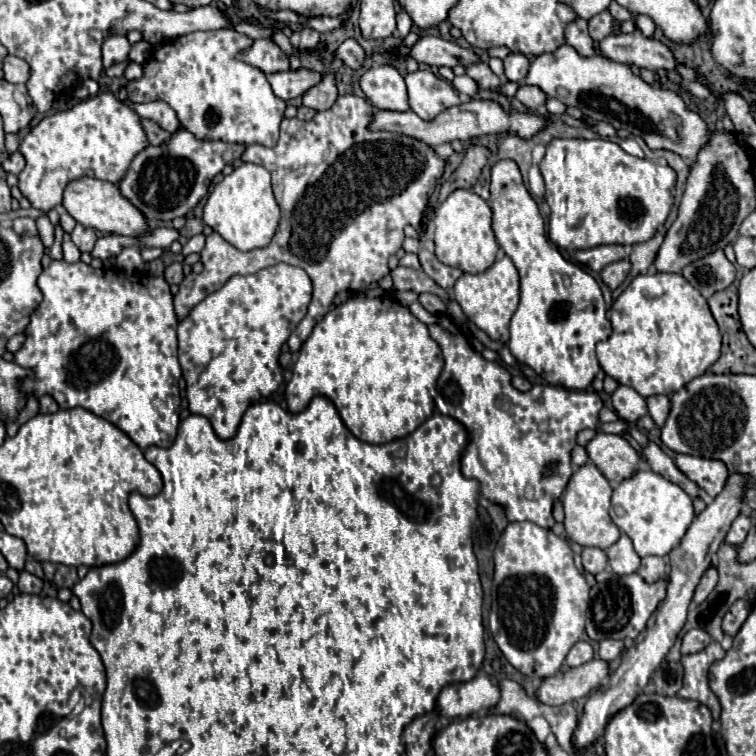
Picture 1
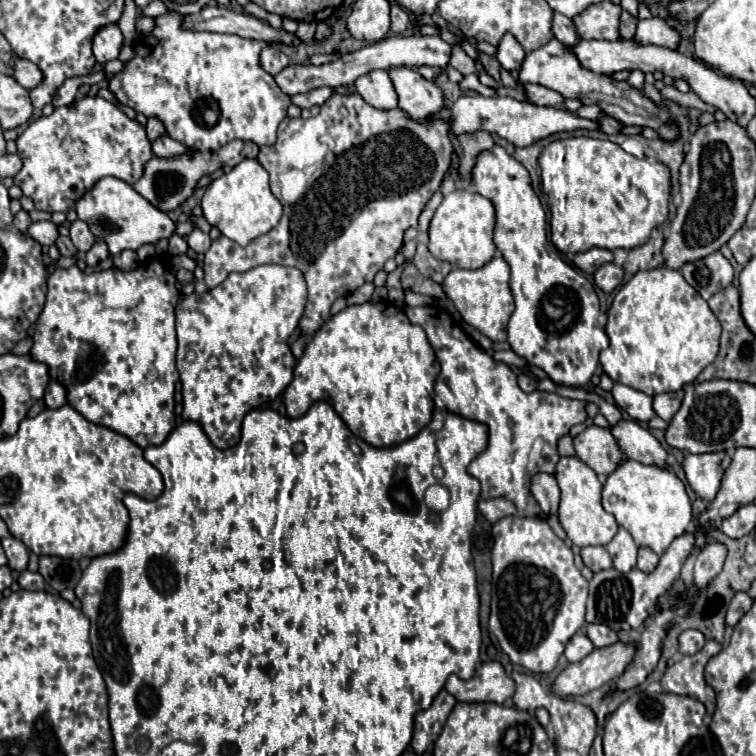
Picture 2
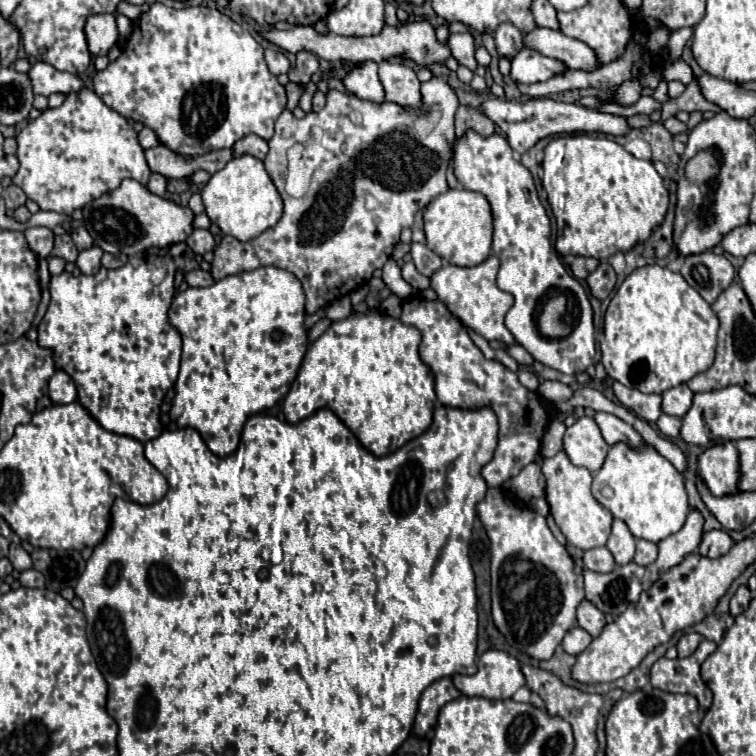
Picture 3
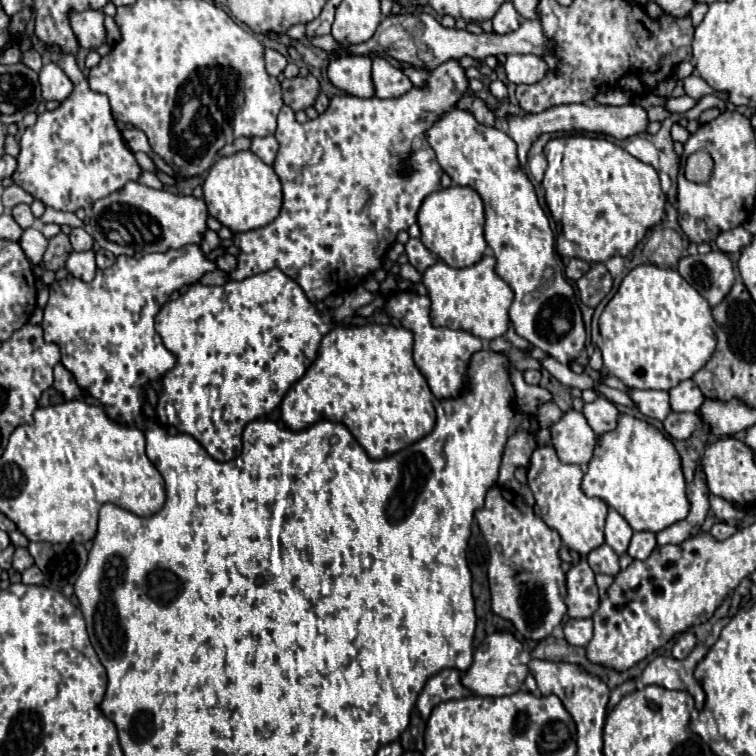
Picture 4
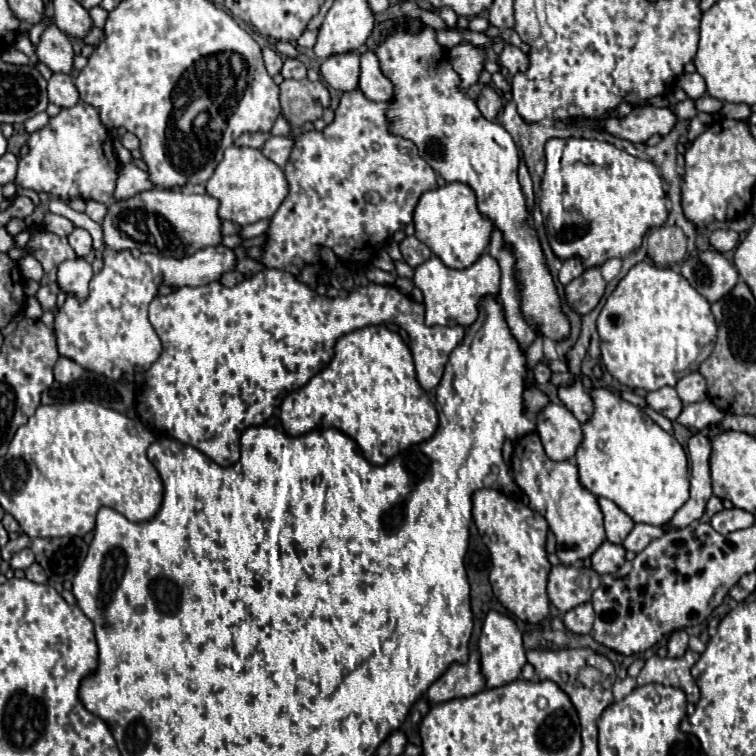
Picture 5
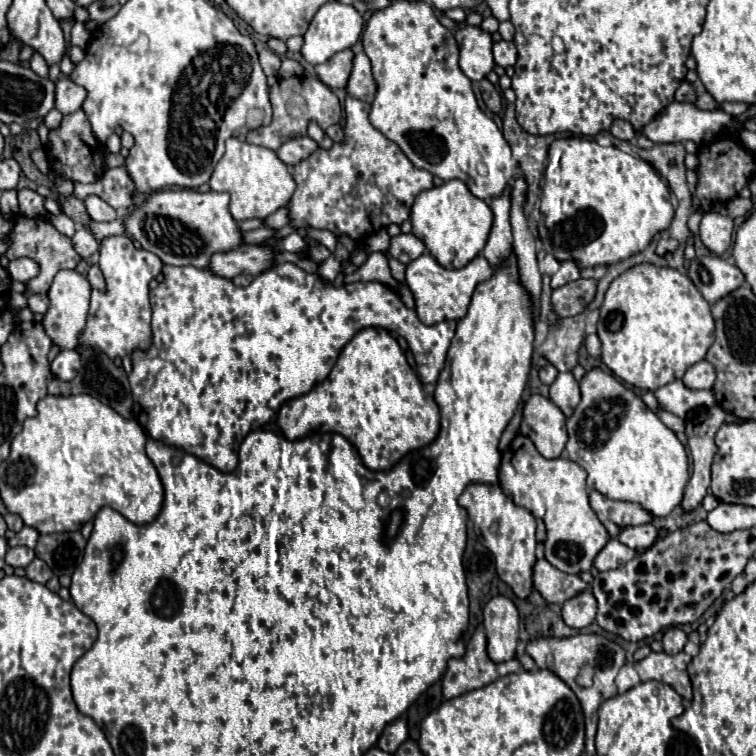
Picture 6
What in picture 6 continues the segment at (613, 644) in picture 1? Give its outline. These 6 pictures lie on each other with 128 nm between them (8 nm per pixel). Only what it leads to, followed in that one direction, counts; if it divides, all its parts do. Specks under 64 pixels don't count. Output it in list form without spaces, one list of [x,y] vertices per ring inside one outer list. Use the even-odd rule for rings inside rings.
[[[544,558],[536,560],[532,568],[532,584],[534,590],[538,590],[546,602],[556,602],[556,604],[564,604],[568,598],[580,594],[588,586],[586,582],[582,582],[580,576],[560,572]]]

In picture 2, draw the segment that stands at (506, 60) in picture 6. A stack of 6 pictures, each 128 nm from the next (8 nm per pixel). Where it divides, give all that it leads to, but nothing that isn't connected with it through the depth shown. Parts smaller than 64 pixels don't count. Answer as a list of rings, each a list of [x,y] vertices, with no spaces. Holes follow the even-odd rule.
[[[556,38],[544,44],[544,48],[538,48],[526,54],[518,70],[518,80],[522,84],[546,86],[550,90],[560,92],[564,98],[578,98],[582,100],[582,104],[598,104],[608,116],[616,118],[624,126],[636,124],[636,126],[654,128],[664,140],[674,140],[678,136],[678,130],[670,120],[668,108],[658,108],[652,100],[648,100],[640,90],[632,88],[628,82],[614,82],[606,74],[594,74],[594,72],[588,72],[586,68],[580,68],[580,62],[576,60],[576,56],[572,56],[572,52],[568,52],[568,48]]]

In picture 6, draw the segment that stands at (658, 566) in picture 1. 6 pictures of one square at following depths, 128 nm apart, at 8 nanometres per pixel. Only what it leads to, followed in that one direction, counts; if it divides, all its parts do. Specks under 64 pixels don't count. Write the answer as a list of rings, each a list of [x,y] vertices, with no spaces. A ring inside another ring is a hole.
[[[642,524],[642,526],[628,526],[622,528],[622,532],[618,534],[618,540],[622,544],[626,544],[632,550],[646,550],[656,538],[656,528],[652,524]]]

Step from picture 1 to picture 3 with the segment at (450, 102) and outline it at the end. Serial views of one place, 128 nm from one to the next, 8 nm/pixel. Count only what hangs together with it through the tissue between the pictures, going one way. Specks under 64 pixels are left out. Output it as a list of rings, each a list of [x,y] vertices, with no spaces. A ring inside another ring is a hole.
[[[384,60],[378,64],[378,76],[388,102],[400,106],[420,106],[420,80],[416,72],[400,60]]]

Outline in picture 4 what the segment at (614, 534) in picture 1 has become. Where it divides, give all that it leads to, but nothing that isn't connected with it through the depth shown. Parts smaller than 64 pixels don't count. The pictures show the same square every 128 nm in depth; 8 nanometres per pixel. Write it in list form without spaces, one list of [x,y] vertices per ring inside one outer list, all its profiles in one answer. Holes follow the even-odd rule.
[[[538,446],[530,456],[528,466],[528,486],[534,493],[536,505],[541,509],[541,517],[560,534],[560,540],[578,554],[588,554],[600,544],[604,544],[604,520],[608,506],[600,498],[588,498],[582,488],[582,468],[576,464],[564,464],[558,460],[552,446]]]

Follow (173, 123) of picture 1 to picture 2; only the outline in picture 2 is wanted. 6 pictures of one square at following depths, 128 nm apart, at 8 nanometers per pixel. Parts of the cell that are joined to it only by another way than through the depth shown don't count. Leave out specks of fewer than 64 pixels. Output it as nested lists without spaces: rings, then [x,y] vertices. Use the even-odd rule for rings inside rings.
[[[150,118],[150,120],[148,120],[148,124],[146,124],[146,134],[148,134],[148,140],[150,140],[150,142],[156,140],[156,138],[160,138],[164,132],[166,132],[166,128],[164,128],[164,124],[162,124],[160,120],[156,120],[156,118]]]

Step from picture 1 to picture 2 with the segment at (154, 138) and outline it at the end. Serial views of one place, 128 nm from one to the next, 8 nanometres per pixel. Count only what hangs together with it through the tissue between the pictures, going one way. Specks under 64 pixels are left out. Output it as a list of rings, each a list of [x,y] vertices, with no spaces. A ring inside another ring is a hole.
[[[168,134],[160,136],[154,144],[152,144],[152,152],[158,158],[172,158],[172,156],[192,156],[192,150],[188,150],[184,144],[174,142]]]

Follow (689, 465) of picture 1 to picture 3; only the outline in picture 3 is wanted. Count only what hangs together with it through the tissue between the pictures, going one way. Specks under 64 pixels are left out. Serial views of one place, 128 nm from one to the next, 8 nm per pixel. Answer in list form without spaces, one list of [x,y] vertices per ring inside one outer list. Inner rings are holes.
[[[734,442],[716,444],[698,456],[698,476],[714,496],[736,494],[740,484],[740,460]]]

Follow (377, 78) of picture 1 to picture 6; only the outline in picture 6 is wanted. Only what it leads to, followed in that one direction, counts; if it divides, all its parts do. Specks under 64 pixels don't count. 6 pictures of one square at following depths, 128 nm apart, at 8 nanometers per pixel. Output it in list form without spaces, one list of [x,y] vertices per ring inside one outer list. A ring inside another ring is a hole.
[[[350,48],[334,54],[330,60],[314,66],[318,78],[330,86],[330,88],[344,88],[344,84],[348,82],[348,72],[352,70],[352,60],[354,54]]]

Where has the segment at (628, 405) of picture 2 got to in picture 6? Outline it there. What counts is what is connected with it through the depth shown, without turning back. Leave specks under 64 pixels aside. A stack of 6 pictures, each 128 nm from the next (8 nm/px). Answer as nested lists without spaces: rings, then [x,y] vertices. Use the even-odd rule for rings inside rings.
[[[674,380],[662,388],[658,388],[656,398],[660,402],[660,406],[680,418],[686,418],[690,412],[694,410],[704,410],[716,404],[712,390],[692,390],[688,386],[684,386],[682,380]]]

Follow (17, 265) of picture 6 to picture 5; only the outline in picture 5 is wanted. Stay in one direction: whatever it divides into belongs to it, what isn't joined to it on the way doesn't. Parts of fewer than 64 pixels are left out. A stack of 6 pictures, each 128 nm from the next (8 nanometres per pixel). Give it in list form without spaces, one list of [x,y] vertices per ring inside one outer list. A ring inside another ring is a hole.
[[[30,254],[20,258],[18,264],[20,264],[20,272],[22,272],[22,276],[24,276],[26,281],[38,282],[44,276],[44,270],[40,266],[40,262],[34,256],[30,256]]]

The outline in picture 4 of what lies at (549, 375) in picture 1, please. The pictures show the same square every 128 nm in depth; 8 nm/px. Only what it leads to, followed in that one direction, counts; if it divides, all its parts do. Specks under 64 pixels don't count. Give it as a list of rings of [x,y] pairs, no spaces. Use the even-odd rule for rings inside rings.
[[[460,108],[440,116],[426,132],[426,140],[452,182],[474,188],[484,200],[484,234],[498,260],[498,274],[514,292],[510,320],[516,334],[562,364],[570,364],[584,350],[584,322],[574,288],[566,282],[554,250],[550,222],[536,200],[534,186],[518,164],[514,140],[498,128],[480,124],[472,112]]]

